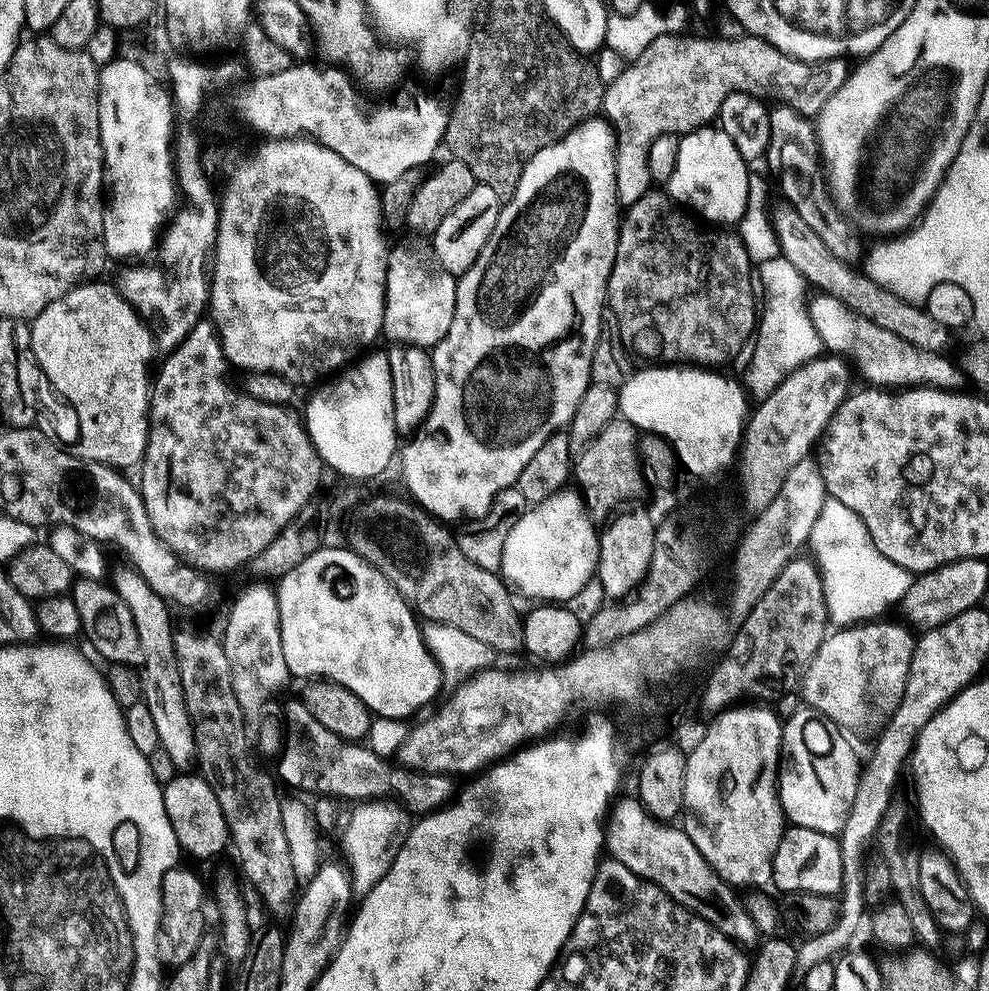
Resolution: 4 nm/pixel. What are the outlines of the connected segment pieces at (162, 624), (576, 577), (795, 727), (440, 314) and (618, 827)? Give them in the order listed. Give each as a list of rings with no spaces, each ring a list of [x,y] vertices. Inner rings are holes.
[[[127,571],[114,573],[110,578],[110,585],[118,598],[122,598],[126,606],[130,606],[130,618],[134,618],[134,630],[138,630],[142,665],[144,664],[142,699],[150,706],[150,715],[158,729],[160,748],[170,754],[177,773],[187,773],[196,764],[196,743],[194,726],[188,713],[186,698],[182,694],[182,674],[178,674],[174,627],[172,628],[172,616],[168,613],[170,604],[154,594],[154,590],[150,590],[150,582],[146,582],[141,572]]]
[[[559,490],[548,496],[540,504],[533,504],[527,512],[514,522],[514,526],[506,534],[506,544],[502,550],[502,562],[499,575],[517,593],[536,600],[532,602],[572,602],[576,595],[588,584],[588,579],[593,579],[596,565],[600,562],[600,537],[597,525],[592,523],[592,518],[586,507],[586,500],[579,491],[568,492]]]
[[[800,706],[789,720],[783,721],[780,747],[786,763],[778,772],[778,791],[780,808],[795,827],[829,834],[842,832],[844,820],[851,812],[851,804],[858,791],[862,771],[862,760],[860,762],[856,757],[856,752],[847,739],[851,740],[834,721],[829,720],[821,712],[817,712],[815,708]]]
[[[393,247],[388,256],[387,282],[384,291],[383,335],[391,343],[411,347],[437,347],[449,332],[456,305],[457,279],[443,270],[426,268],[406,248]]]
[[[635,795],[624,796],[614,804],[607,813],[606,827],[602,832],[602,844],[611,859],[622,862],[622,866],[634,870],[634,874],[638,874],[643,880],[658,885],[674,902],[678,902],[689,912],[695,912],[707,924],[715,925],[737,944],[747,946],[757,943],[757,926],[748,917],[741,899],[732,893],[733,885],[725,884],[724,879],[713,872],[683,827],[655,820]]]

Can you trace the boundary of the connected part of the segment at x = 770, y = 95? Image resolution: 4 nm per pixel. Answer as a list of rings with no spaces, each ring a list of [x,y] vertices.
[[[743,34],[729,40],[711,40],[708,36],[686,35],[654,38],[640,54],[625,63],[613,81],[606,84],[602,112],[612,125],[616,137],[616,195],[621,205],[633,204],[639,196],[650,190],[653,178],[648,172],[648,151],[654,138],[667,132],[694,132],[711,125],[719,117],[722,102],[726,102],[726,98],[735,92],[758,96],[777,105],[788,105],[801,114],[811,113],[814,106],[823,104],[830,93],[836,92],[850,71],[849,61],[837,58],[827,61],[828,72],[823,72],[820,69],[823,67],[806,60],[796,60],[757,36]]]

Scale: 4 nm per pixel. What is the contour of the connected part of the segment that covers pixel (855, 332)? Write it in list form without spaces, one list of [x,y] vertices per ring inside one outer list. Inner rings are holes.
[[[821,295],[821,300],[811,301],[817,332],[821,345],[829,353],[847,358],[869,381],[872,386],[883,386],[888,390],[907,390],[927,386],[956,390],[965,383],[966,377],[955,363],[947,360],[947,355],[927,352],[919,344],[903,340],[898,334],[870,322],[868,318],[847,308],[842,301],[832,296]]]

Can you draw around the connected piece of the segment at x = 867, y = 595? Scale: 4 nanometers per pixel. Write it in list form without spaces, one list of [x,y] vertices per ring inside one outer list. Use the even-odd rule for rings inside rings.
[[[825,499],[811,528],[808,546],[820,570],[829,623],[835,627],[851,627],[879,617],[876,604],[884,604],[890,598],[902,600],[907,595],[907,570],[878,550],[858,514],[837,499]]]

